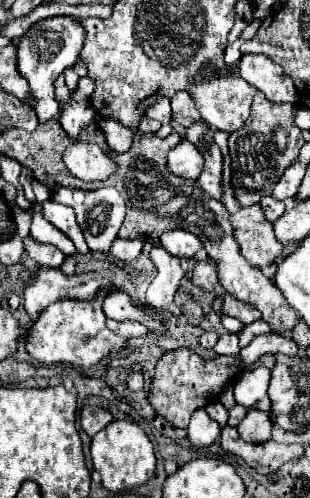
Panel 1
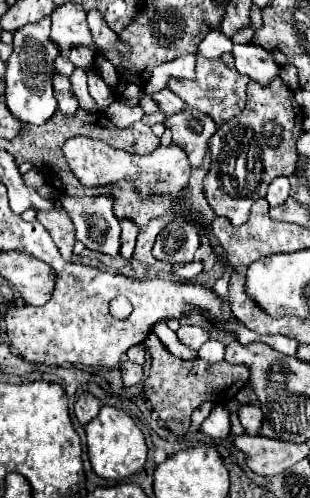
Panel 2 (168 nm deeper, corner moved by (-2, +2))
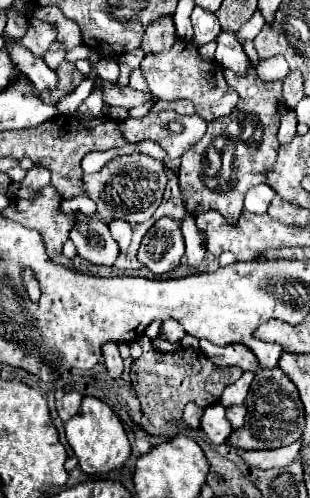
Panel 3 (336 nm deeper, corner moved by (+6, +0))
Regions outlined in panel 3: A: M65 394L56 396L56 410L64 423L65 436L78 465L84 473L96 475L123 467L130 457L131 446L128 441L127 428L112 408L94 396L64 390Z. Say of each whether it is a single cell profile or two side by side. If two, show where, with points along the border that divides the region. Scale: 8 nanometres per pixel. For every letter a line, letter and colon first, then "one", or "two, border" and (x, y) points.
A: two, border (83, 396), (78, 412), (63, 422)

